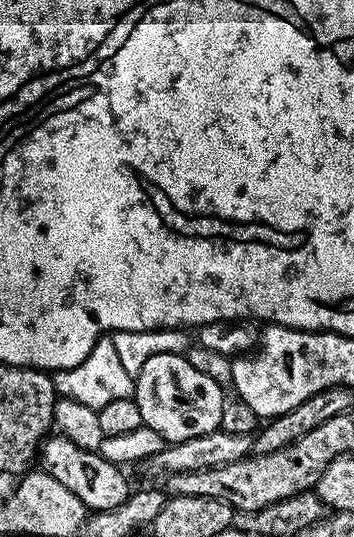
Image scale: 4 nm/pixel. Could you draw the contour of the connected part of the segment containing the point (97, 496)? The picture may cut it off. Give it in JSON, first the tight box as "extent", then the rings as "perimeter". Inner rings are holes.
{"extent":[39,434,131,513],"perimeter":[[[60,434],[46,436],[45,443],[39,449],[39,464],[44,472],[51,474],[83,502],[83,506],[90,513],[110,512],[123,506],[131,495],[129,480],[124,476],[122,469],[116,464],[107,462],[100,452],[83,450],[71,442],[71,438]]]}

